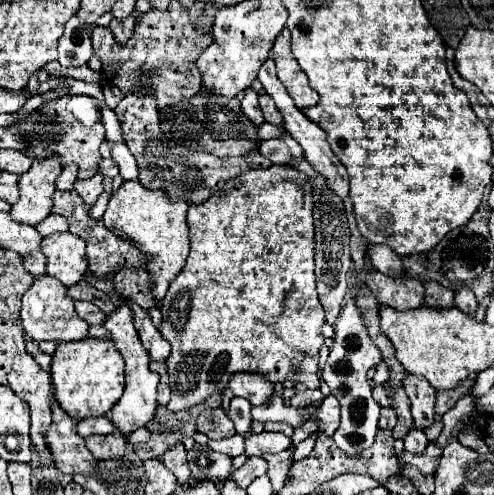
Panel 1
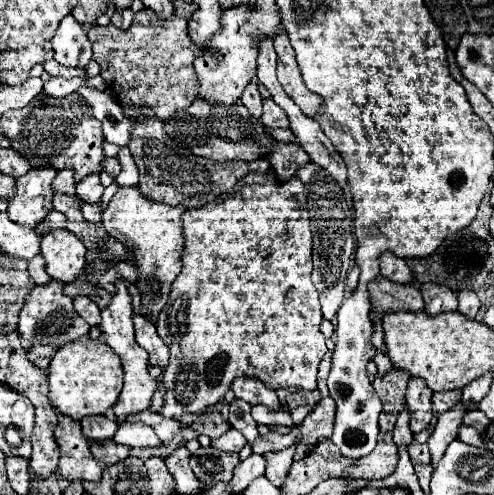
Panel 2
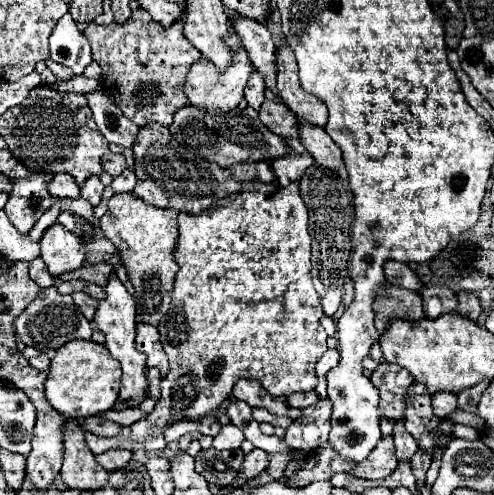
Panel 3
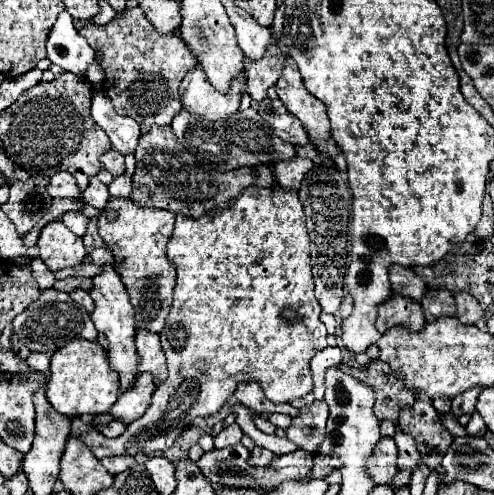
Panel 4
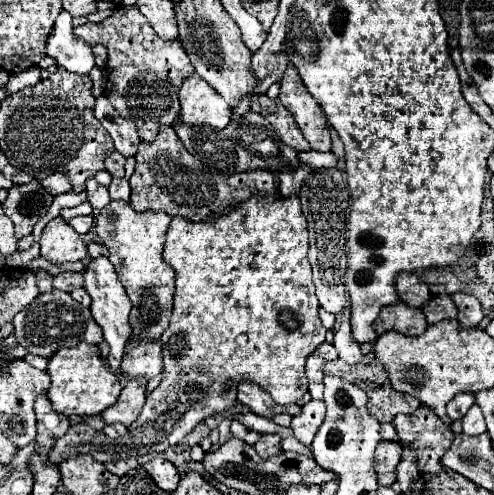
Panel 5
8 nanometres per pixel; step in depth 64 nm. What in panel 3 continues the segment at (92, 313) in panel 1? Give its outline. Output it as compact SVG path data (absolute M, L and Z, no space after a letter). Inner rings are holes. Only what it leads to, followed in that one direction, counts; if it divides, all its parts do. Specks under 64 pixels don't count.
M76 292L76 294L72 294L72 298L74 298L74 304L82 310L82 314L92 322L92 318L94 318L94 314L96 314L98 302L96 302L92 296L84 294L84 292Z

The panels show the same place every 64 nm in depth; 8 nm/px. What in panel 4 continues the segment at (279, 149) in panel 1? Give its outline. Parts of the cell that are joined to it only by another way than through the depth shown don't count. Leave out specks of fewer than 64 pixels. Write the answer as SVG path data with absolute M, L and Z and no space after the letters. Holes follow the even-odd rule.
M294 156L290 160L278 162L274 166L274 176L278 180L278 184L284 190L298 190L300 188L300 180L304 178L304 174L314 166L314 162L310 158L300 158Z

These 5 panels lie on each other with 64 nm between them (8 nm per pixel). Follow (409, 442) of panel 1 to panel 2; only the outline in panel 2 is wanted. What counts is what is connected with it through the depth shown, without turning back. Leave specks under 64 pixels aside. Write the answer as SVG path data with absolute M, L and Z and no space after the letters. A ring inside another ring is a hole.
M429 428L414 434L414 440L412 440L412 446L408 448L408 454L412 460L418 460L418 462L430 462L430 452L428 452L428 436L430 436Z

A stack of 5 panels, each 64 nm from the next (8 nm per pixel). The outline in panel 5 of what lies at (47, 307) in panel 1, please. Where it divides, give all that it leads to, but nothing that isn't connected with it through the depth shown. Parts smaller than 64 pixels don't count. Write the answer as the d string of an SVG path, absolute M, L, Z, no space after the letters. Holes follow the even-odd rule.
M52 290L46 294L40 294L28 308L18 312L14 316L14 334L20 346L24 346L30 354L40 354L40 356L52 356L58 348L62 346L72 346L72 332L80 332L80 338L90 342L90 344L100 344L102 342L102 332L100 326L92 320L90 310L78 304L68 292L62 290Z

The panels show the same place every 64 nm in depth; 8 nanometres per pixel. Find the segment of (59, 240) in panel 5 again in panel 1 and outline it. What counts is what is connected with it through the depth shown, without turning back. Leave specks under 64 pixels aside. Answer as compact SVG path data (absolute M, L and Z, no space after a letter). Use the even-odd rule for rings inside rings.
M50 234L42 240L42 252L48 258L46 272L58 278L64 286L74 286L88 272L86 242L72 234Z

